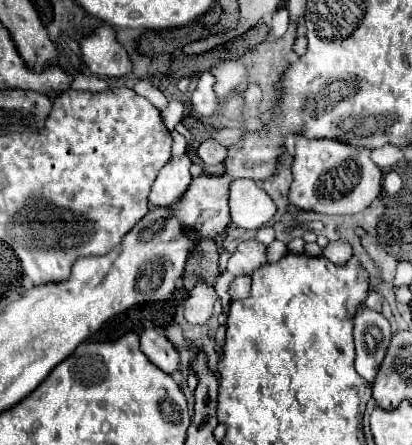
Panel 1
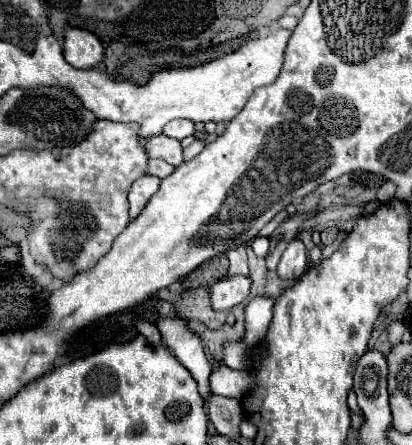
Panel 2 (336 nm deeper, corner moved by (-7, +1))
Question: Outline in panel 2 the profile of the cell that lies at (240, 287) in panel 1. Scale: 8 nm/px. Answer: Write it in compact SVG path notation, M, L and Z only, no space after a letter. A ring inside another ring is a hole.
M242 274L222 278L210 286L210 292L214 310L230 310L232 306L244 302L250 296L250 278Z

